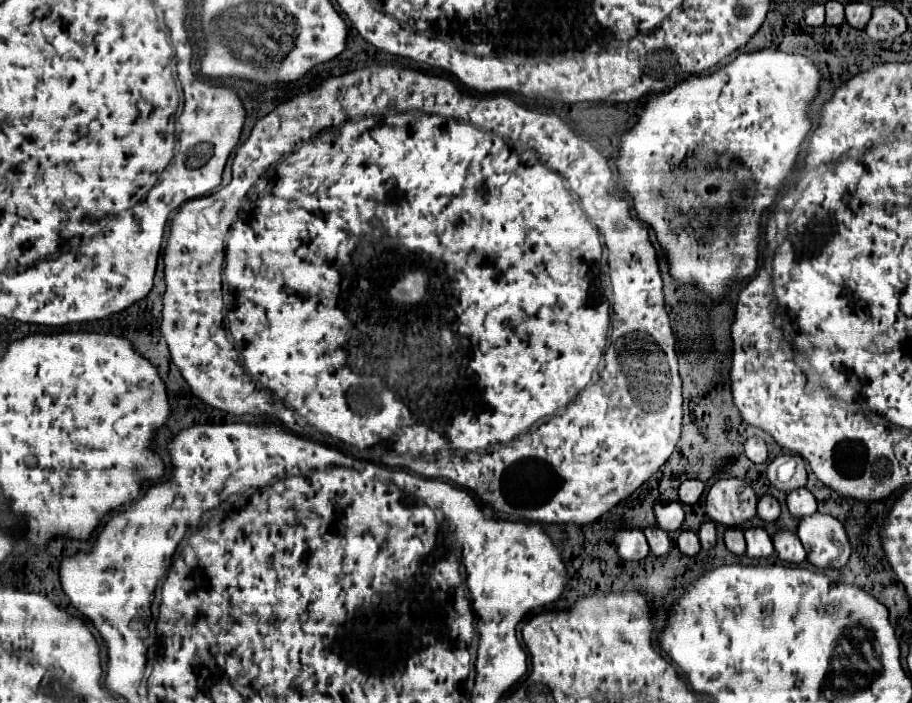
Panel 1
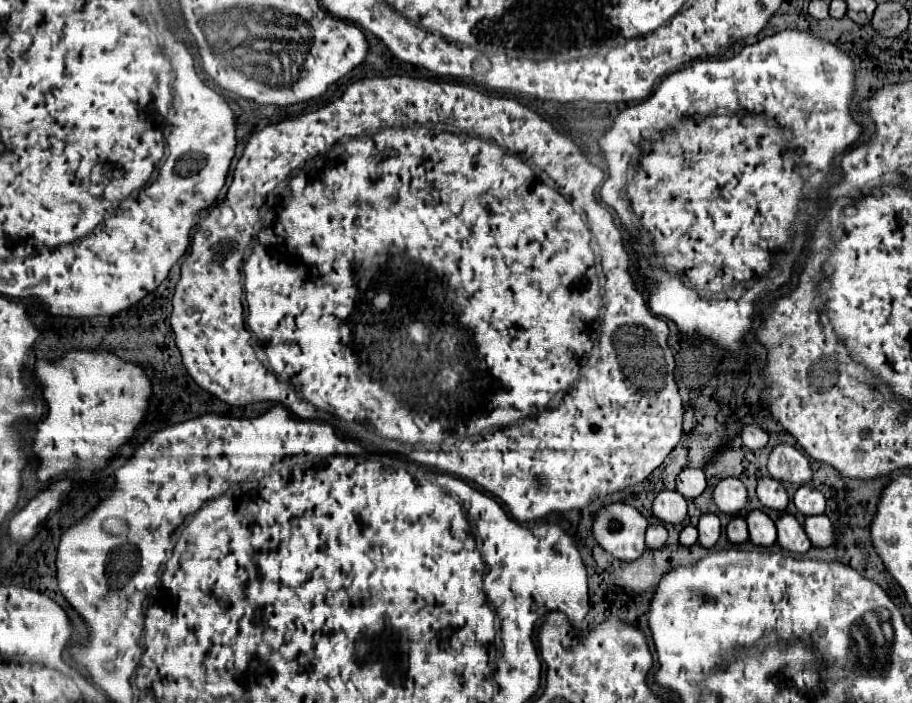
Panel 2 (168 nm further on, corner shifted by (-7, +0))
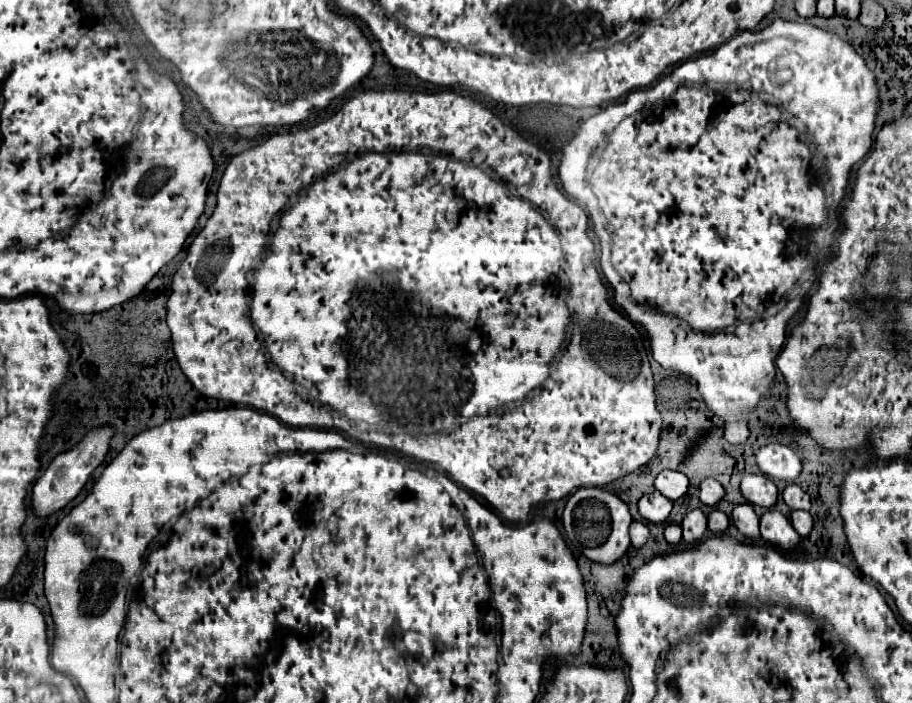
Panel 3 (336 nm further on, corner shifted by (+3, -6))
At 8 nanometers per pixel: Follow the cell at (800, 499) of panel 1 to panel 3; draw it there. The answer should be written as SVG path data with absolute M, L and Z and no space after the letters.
M789 483L783 491L783 499L785 503L791 507L791 509L803 509L803 511L809 511L811 507L811 501L809 501L809 495L795 483Z

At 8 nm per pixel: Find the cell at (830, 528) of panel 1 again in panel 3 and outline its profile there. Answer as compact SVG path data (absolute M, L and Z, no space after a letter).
M793 511L791 513L791 525L801 537L807 537L811 533L813 521L811 521L811 515L807 511Z

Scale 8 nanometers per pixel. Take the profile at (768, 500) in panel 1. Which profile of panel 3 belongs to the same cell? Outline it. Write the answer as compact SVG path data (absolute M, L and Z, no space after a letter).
M753 473L745 475L741 479L741 493L745 495L749 503L765 507L765 509L773 507L777 501L777 487L765 475L753 475Z

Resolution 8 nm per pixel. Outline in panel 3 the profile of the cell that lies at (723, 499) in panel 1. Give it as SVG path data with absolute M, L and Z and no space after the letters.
M703 479L699 485L699 499L705 505L717 505L725 495L725 489L715 481L715 479Z

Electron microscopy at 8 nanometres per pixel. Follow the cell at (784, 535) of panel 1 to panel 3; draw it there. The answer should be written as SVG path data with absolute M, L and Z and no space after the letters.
M769 509L761 515L761 537L771 543L771 545L777 545L785 551L793 549L797 543L799 543L799 535L797 531L793 529L793 525L789 523L789 519L775 511L775 509Z

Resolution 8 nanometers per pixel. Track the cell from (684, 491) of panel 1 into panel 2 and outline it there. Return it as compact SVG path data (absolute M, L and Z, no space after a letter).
M683 469L677 477L677 491L685 499L695 499L699 497L707 487L705 473L701 469Z

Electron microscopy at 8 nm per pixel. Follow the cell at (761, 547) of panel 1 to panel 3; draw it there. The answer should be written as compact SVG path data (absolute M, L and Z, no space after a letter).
M743 503L743 505L737 505L731 513L733 517L733 523L735 527L745 535L745 537L759 537L759 517L757 513L753 511L753 505L749 503Z

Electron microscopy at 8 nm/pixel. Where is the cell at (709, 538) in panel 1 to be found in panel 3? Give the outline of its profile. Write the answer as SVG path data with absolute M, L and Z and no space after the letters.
M693 509L689 511L683 521L681 521L681 529L683 529L683 541L685 543L695 543L701 539L701 535L707 529L707 517L701 509Z

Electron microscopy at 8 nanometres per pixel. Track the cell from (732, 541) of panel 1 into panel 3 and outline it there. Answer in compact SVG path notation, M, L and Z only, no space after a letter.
M719 509L711 511L709 517L707 517L707 521L709 521L707 525L709 525L709 529L711 529L713 533L725 533L727 527L729 527L729 517L727 517L723 511L719 511Z

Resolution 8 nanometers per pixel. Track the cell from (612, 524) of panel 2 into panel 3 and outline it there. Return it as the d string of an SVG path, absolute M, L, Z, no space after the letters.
M581 487L565 503L563 509L563 527L567 539L577 547L587 559L611 565L625 555L629 549L629 525L631 513L629 507L611 491L601 487Z

